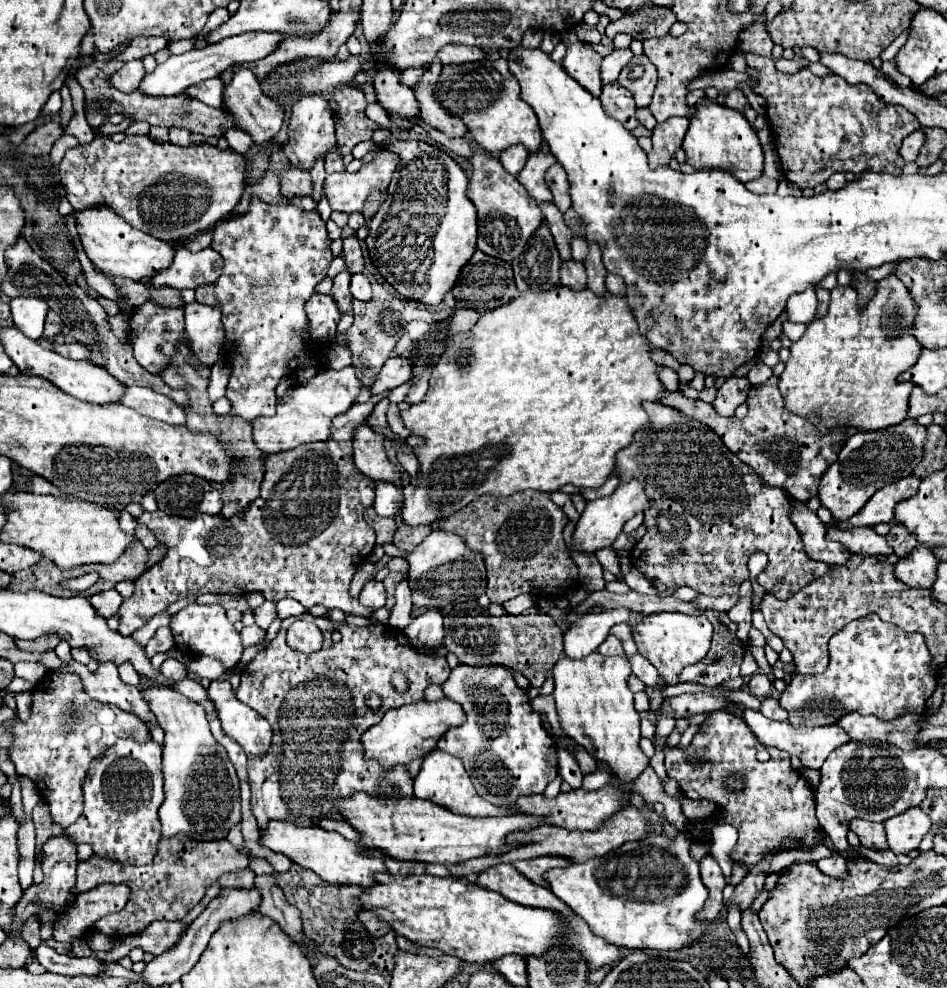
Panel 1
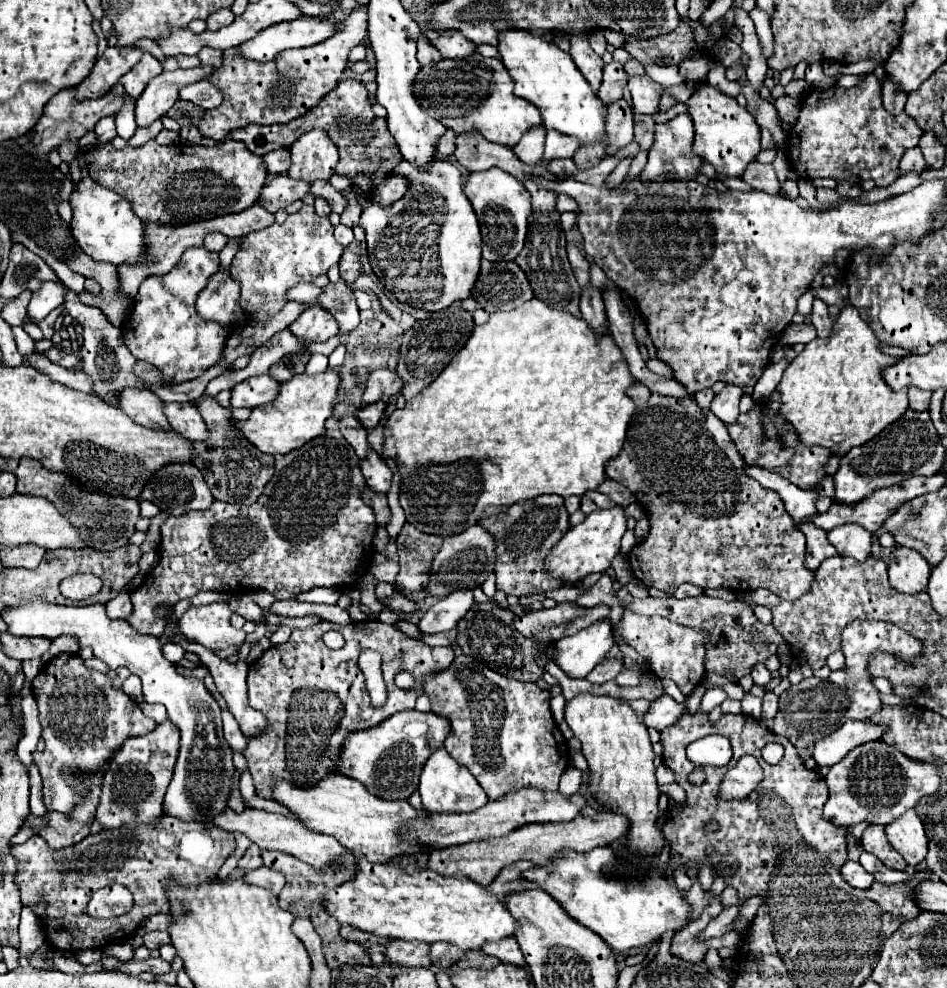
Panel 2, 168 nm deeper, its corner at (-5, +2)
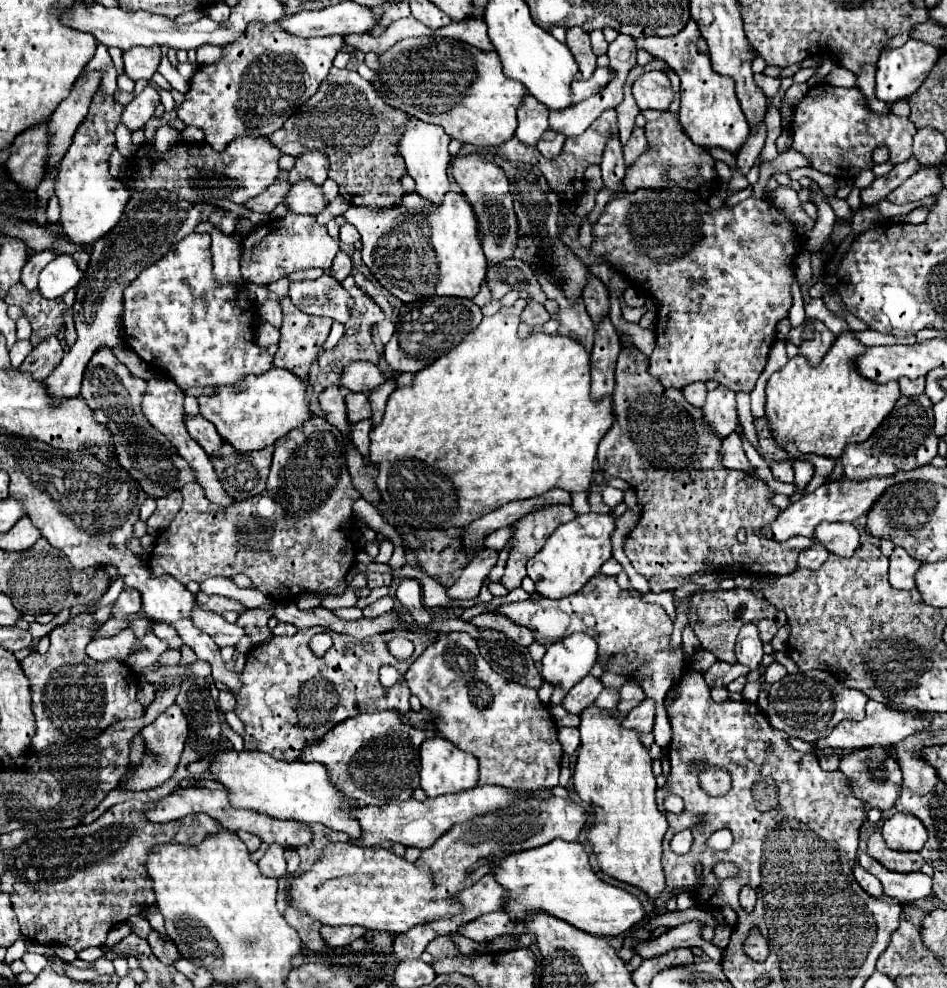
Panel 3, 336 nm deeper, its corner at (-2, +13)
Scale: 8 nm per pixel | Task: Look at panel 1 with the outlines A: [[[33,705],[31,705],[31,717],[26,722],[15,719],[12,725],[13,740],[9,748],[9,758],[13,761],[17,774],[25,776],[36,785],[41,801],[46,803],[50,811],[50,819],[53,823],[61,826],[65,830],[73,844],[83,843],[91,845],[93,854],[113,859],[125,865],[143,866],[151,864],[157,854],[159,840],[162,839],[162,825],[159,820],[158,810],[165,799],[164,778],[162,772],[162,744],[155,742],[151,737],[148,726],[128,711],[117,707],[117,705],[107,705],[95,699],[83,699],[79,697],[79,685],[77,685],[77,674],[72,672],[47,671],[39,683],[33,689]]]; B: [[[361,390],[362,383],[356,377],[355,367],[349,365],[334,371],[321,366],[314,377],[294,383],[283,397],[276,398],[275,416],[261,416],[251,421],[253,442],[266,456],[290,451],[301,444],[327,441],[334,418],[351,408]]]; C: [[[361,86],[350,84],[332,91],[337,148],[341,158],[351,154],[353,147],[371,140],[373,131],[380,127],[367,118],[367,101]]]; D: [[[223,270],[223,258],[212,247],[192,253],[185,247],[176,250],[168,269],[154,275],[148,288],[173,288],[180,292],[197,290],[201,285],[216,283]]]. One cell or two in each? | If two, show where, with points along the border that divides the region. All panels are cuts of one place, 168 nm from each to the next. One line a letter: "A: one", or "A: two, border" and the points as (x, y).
A: two, border (151, 738), (140, 741), (119, 738), (89, 765), (81, 786), (82, 812), (64, 829)
B: one
C: one
D: one

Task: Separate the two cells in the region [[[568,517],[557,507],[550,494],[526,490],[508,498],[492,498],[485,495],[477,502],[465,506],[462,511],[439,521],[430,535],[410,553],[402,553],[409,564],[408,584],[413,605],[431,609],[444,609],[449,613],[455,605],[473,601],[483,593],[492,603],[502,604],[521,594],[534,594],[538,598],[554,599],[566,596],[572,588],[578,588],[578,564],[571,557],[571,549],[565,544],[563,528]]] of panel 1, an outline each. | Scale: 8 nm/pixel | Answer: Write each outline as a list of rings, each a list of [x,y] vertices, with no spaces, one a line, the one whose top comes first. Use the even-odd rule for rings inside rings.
[[[526,490],[519,491],[508,498],[492,498],[485,495],[477,502],[465,506],[462,511],[439,521],[436,524],[439,530],[453,532],[465,539],[469,548],[480,551],[485,562],[488,585],[487,597],[492,603],[502,604],[521,594],[534,594],[538,598],[554,599],[566,596],[572,588],[578,588],[578,564],[571,557],[571,549],[565,544],[563,528],[568,522],[568,517],[557,507],[550,494]]]
[[[433,528],[430,535],[410,553],[402,553],[409,564],[408,584],[413,605],[431,609],[444,609],[449,613],[455,605],[473,601],[486,593],[488,578],[485,562],[480,551],[468,547],[463,537],[448,531]]]

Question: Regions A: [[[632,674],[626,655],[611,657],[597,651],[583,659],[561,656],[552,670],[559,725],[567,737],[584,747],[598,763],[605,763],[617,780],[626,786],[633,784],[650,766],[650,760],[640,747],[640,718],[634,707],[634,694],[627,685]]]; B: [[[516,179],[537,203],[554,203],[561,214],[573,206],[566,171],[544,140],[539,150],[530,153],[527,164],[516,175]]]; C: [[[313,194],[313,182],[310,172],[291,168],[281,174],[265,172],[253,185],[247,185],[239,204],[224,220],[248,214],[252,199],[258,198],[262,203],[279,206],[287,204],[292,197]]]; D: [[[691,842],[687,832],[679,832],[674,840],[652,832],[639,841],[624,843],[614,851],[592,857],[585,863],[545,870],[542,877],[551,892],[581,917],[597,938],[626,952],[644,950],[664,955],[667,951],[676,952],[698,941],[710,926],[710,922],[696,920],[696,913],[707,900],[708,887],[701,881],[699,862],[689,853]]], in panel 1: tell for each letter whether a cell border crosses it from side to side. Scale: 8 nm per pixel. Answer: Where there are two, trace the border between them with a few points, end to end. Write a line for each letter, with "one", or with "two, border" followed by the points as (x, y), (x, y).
A: one
B: two, border (558, 162), (555, 162), (544, 174), (545, 184), (552, 194), (554, 202)
C: two, border (278, 174), (280, 194), (288, 199)
D: one

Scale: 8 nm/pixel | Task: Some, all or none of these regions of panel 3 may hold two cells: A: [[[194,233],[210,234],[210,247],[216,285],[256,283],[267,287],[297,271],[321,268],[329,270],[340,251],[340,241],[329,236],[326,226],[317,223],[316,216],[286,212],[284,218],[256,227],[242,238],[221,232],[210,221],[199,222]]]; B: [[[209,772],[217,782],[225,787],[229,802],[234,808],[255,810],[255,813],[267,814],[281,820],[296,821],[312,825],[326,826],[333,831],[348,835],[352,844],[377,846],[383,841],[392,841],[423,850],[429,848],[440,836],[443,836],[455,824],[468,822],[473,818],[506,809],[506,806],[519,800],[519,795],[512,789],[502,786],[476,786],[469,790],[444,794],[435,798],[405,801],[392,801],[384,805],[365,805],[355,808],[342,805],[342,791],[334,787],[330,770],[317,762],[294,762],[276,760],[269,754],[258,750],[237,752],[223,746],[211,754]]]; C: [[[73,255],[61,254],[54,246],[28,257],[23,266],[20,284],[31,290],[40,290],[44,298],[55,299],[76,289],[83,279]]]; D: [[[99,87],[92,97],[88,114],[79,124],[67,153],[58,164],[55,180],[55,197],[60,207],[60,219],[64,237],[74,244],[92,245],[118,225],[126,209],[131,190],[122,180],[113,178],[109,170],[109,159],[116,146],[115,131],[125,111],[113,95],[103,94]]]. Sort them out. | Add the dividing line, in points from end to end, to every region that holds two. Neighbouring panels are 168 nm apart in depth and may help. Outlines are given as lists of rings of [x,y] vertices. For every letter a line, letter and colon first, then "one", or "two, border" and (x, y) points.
A: two, border (243, 238), (239, 254), (239, 270), (245, 281)
B: two, border (353, 810), (352, 816), (359, 824), (360, 835), (352, 840)
C: two, border (59, 255), (38, 274), (38, 288)
D: one

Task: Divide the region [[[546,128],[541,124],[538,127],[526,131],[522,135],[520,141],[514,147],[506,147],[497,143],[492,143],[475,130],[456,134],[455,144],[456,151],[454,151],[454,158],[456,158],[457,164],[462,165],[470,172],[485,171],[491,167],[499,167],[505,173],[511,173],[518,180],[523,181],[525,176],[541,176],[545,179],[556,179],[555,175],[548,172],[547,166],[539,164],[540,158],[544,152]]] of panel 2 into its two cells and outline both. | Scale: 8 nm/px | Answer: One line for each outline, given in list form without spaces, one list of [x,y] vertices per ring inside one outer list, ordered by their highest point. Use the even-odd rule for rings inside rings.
[[[543,124],[533,127],[522,135],[514,147],[511,147],[512,152],[525,165],[537,165],[544,152],[545,136],[546,128]]]
[[[475,130],[456,134],[455,139],[456,151],[453,156],[456,158],[457,164],[462,165],[470,172],[499,167],[505,173],[511,173],[521,181],[525,176],[556,179],[555,175],[548,172],[547,166],[542,164],[525,165],[518,160],[510,147],[492,143]]]

